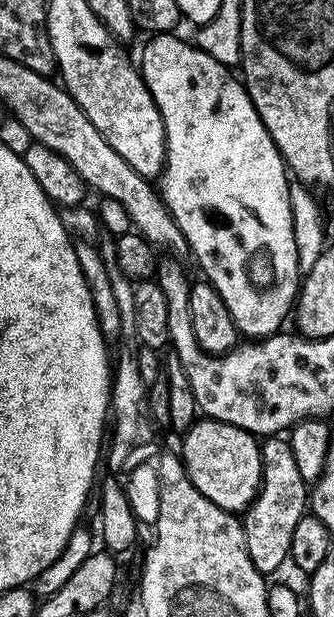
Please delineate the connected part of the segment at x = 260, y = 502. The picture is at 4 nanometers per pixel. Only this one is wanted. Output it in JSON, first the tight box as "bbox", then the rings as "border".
{"bbox":[242,436,309,576],"border":[[[267,436],[259,447],[261,452],[261,480],[259,491],[251,505],[242,515],[245,532],[245,548],[249,552],[249,560],[253,560],[253,568],[264,576],[270,576],[279,570],[291,557],[293,532],[297,528],[297,520],[309,510],[309,483],[301,480],[301,472],[297,469],[293,457],[293,448],[289,448],[287,438],[283,436]]]}

